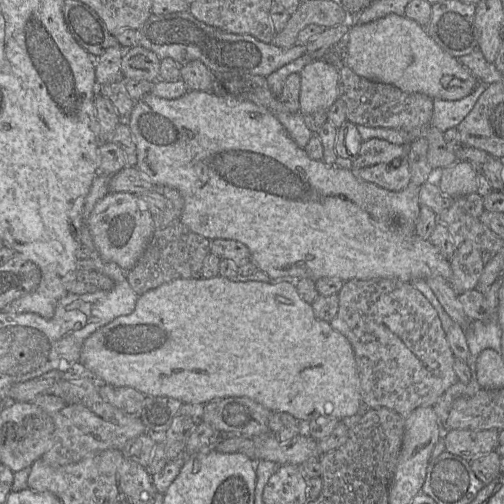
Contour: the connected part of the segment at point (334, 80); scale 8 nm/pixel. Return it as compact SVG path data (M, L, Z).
M325 59L306 64L300 72L299 112L328 110L338 99L339 65Z

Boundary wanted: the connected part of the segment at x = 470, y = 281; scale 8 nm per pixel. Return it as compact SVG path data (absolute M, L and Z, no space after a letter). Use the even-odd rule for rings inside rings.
M470 240L464 241L454 251L450 261L452 276L450 284L458 294L473 290L484 269L482 251Z

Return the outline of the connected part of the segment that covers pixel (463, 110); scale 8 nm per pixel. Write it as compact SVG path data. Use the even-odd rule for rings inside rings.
M478 81L475 89L468 96L455 101L433 99L432 125L444 133L455 128L473 109L476 101L487 89L487 84Z

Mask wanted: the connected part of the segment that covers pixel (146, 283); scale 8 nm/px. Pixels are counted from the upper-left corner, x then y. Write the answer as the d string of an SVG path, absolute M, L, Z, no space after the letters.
M180 220L163 229L156 229L135 266L126 272L126 279L138 295L175 279L201 278L206 257L211 253L212 240L185 226Z

